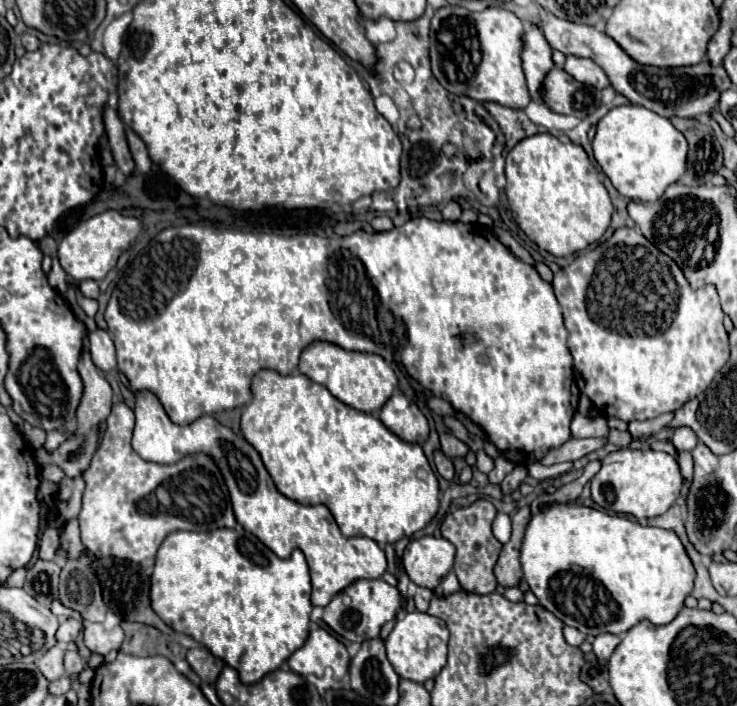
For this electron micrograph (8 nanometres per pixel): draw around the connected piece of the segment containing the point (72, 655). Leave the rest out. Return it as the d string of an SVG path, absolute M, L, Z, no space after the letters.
M66 651L64 667L66 667L68 675L78 675L84 669L84 663L82 663L82 659L80 659L80 655L76 651Z

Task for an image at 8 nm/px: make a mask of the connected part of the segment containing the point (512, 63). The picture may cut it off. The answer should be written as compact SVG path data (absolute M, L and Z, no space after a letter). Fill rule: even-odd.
M448 5L436 11L430 29L430 61L432 73L440 85L452 95L466 95L476 101L494 101L510 109L524 109L532 99L528 95L522 57L524 25L502 7L484 11L468 11L458 5ZM468 69L472 77L468 81Z

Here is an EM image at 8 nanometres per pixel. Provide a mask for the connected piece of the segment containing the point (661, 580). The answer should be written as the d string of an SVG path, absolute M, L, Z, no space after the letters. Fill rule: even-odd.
M552 503L532 515L522 539L520 563L524 579L540 599L542 607L564 625L576 627L592 637L600 633L622 635L642 619L650 619L654 625L670 623L684 607L684 599L690 595L696 577L696 571L674 531L650 525L644 527L628 517L608 515L576 503Z

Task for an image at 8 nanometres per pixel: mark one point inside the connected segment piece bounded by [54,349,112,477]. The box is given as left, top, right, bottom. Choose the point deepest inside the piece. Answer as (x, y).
(74, 456)

